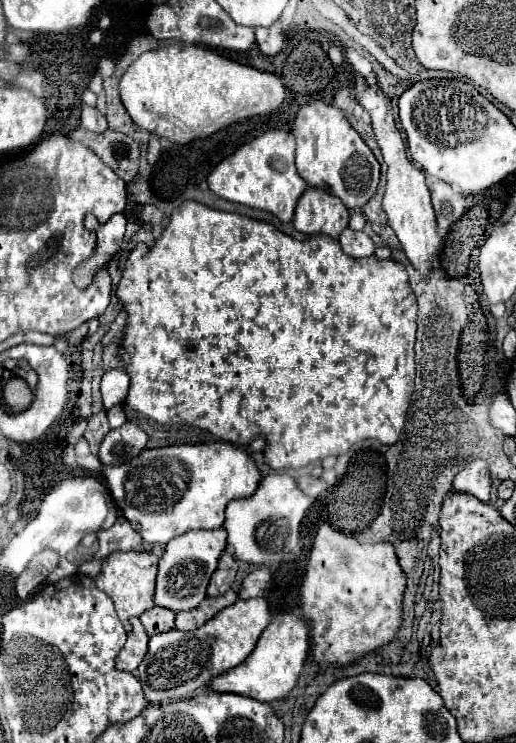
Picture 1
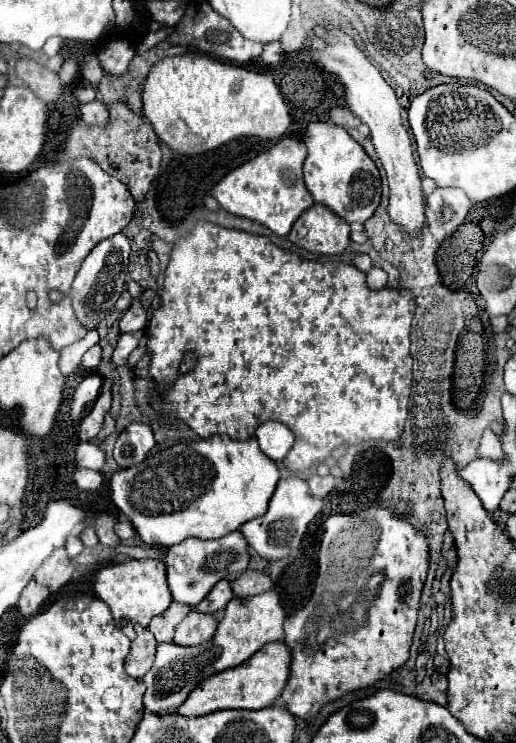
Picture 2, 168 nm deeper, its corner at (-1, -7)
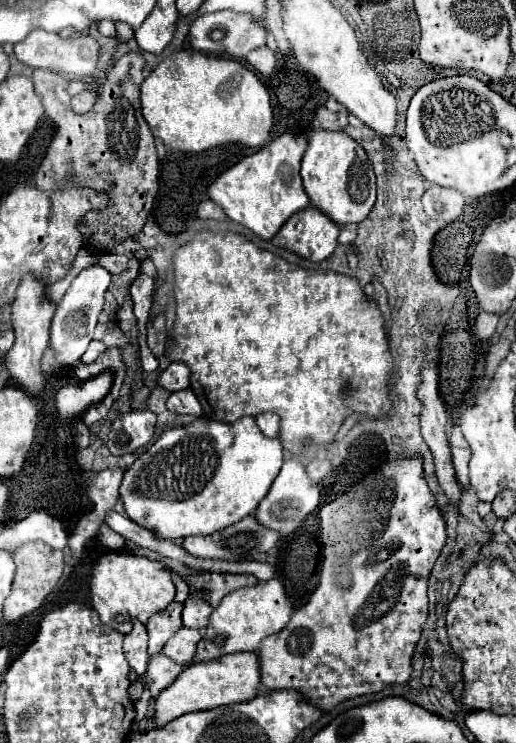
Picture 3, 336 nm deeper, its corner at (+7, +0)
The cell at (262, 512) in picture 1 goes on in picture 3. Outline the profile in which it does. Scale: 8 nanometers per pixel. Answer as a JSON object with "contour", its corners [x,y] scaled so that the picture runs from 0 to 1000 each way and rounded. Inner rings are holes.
{"contour":[[[578,618],[550,620],[550,626],[547,626],[539,642],[531,645],[519,666],[523,669],[512,669],[512,674],[504,674],[492,696],[500,701],[508,701],[512,709],[523,709],[523,712],[539,715],[543,720],[566,717],[578,709],[578,704],[597,690],[605,690],[616,682],[616,677],[620,677],[620,658],[616,658],[616,653],[597,645],[593,631],[589,631],[589,626]],[[527,666],[535,666],[535,669],[527,669]],[[547,666],[554,666],[554,669],[547,669]]]}

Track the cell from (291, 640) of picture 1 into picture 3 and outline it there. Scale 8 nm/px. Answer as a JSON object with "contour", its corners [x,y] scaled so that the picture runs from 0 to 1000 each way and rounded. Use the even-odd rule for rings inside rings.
{"contour":[[[453,879],[446,884],[422,884],[415,890],[376,892],[372,898],[357,900],[345,908],[345,914],[302,938],[298,978],[318,978],[333,968],[368,957],[395,957],[426,949],[484,943],[496,938],[500,925],[504,925],[504,903],[496,879]]]}

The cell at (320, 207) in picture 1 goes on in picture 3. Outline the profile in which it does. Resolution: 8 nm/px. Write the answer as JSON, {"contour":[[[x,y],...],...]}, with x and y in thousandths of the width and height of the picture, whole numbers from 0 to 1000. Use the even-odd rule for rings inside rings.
{"contour":[[[601,276],[570,287],[531,316],[527,327],[543,335],[574,341],[585,349],[620,354],[655,332],[655,314],[659,306]]]}

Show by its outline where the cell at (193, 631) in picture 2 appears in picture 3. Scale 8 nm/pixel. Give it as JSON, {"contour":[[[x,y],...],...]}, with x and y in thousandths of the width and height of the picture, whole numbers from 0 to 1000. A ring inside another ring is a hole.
{"contour":[[[349,844],[345,852],[322,865],[318,871],[318,882],[329,884],[337,892],[353,895],[353,898],[364,898],[376,887],[376,879],[380,879],[380,868],[388,863],[388,852],[380,847],[360,847],[360,844]]]}

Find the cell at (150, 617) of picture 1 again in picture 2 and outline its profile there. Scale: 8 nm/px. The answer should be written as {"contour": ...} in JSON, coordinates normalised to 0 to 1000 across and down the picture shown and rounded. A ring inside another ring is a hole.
{"contour":[[[333,810],[318,826],[298,829],[298,834],[287,840],[287,848],[298,853],[298,859],[302,859],[306,864],[333,864],[341,840],[345,840],[364,824],[368,824],[364,816],[345,813],[345,810]]]}

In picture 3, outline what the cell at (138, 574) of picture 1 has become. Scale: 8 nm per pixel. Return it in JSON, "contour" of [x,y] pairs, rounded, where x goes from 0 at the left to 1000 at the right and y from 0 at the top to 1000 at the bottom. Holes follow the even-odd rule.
{"contour":[[[205,744],[202,750],[194,750],[178,769],[178,820],[190,822],[190,830],[202,841],[240,855],[252,852],[260,833],[283,838],[298,825],[322,820],[337,809],[337,798],[341,793],[329,766],[310,755],[295,755],[283,750],[248,744]]]}

